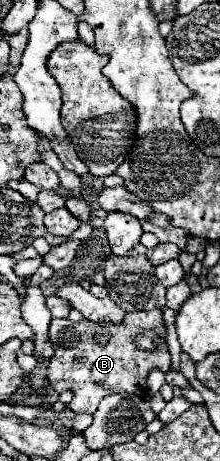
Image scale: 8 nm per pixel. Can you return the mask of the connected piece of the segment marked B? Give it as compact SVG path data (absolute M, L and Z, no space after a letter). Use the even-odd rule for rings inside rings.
M151 309L151 311L133 311L125 315L125 323L121 325L113 325L113 323L93 323L93 321L79 321L73 323L69 319L53 319L51 327L49 327L49 339L53 343L55 349L55 357L49 365L49 383L57 393L63 391L73 391L73 399L69 403L69 409L73 413L95 413L99 401L109 395L109 393L121 393L127 391L130 395L145 395L145 387L147 387L147 377L151 369L161 369L167 372L171 369L171 355L165 343L165 325L161 319L161 309ZM145 329L155 329L161 335L161 345L157 351L139 351L133 345L133 339L137 333L145 331Z

